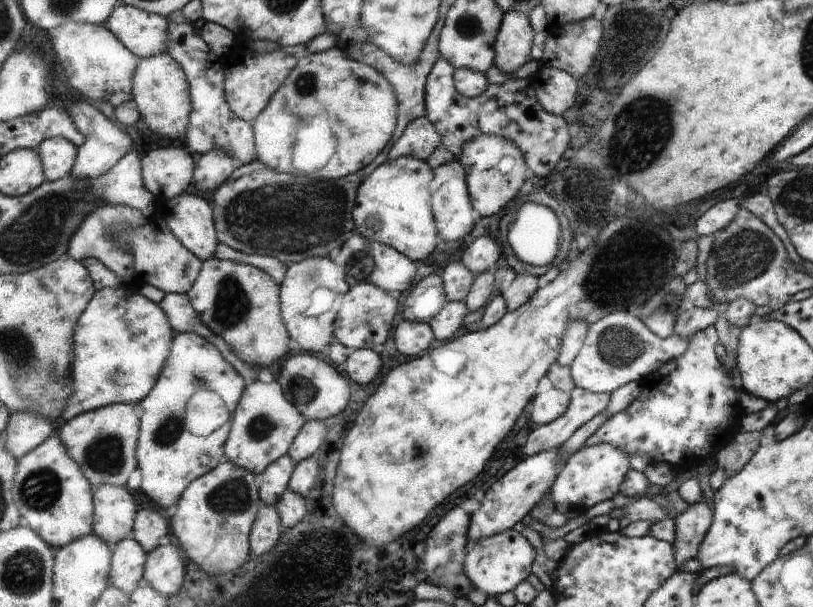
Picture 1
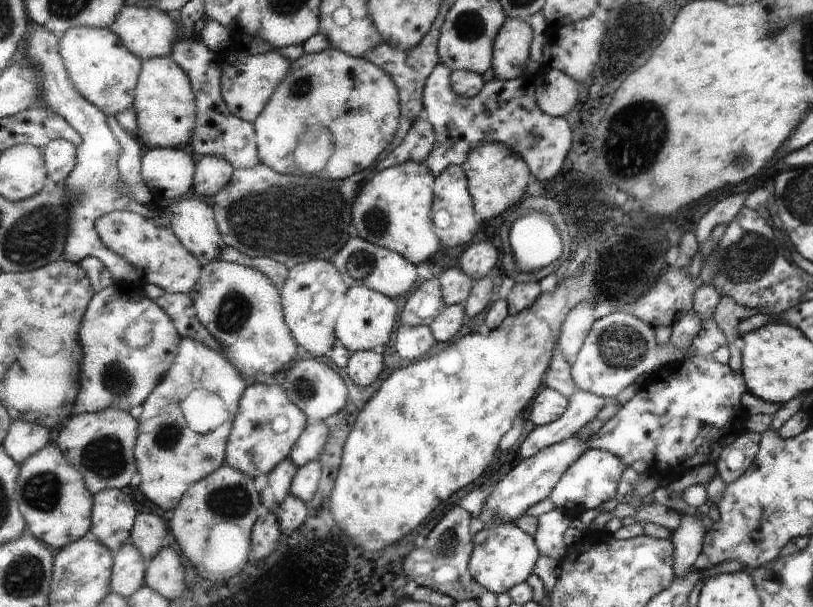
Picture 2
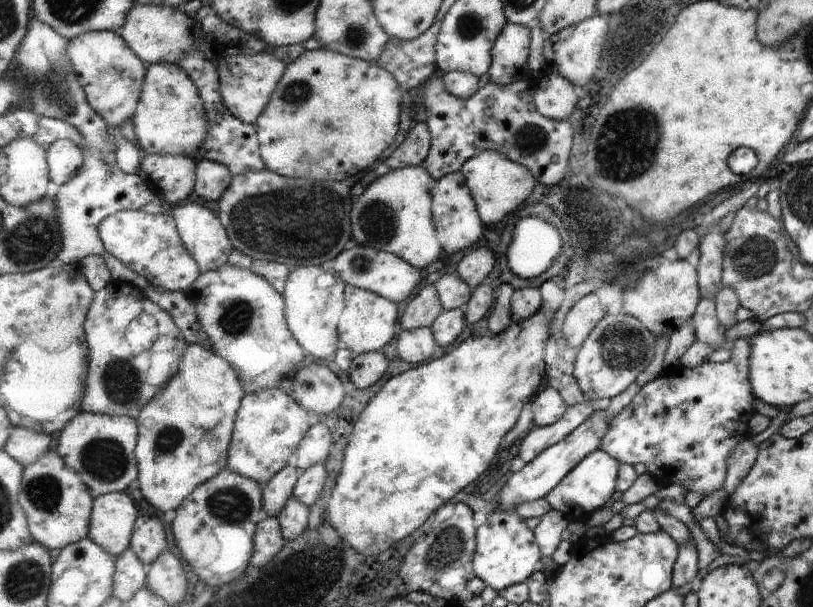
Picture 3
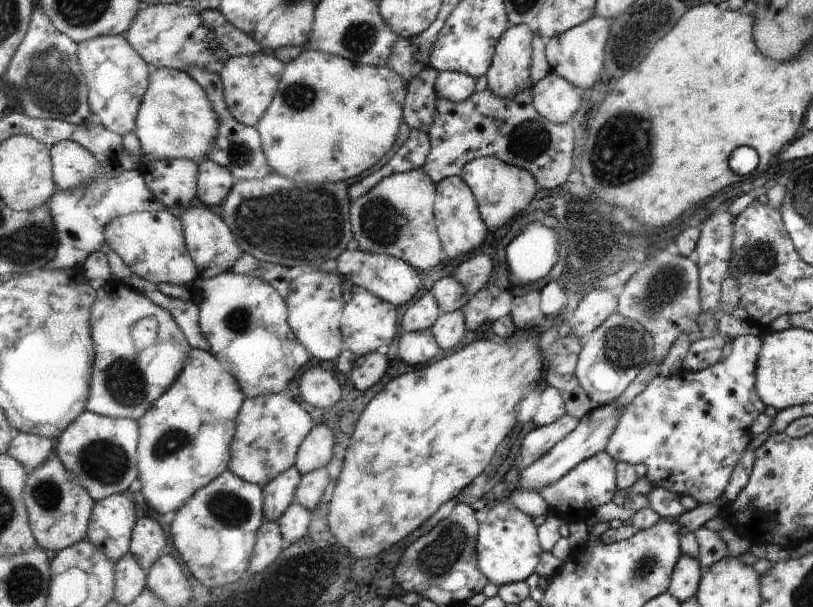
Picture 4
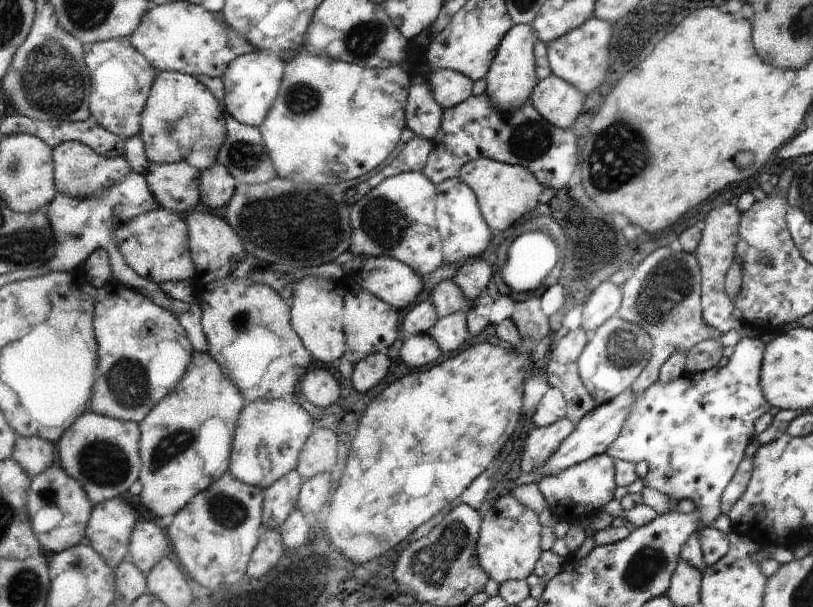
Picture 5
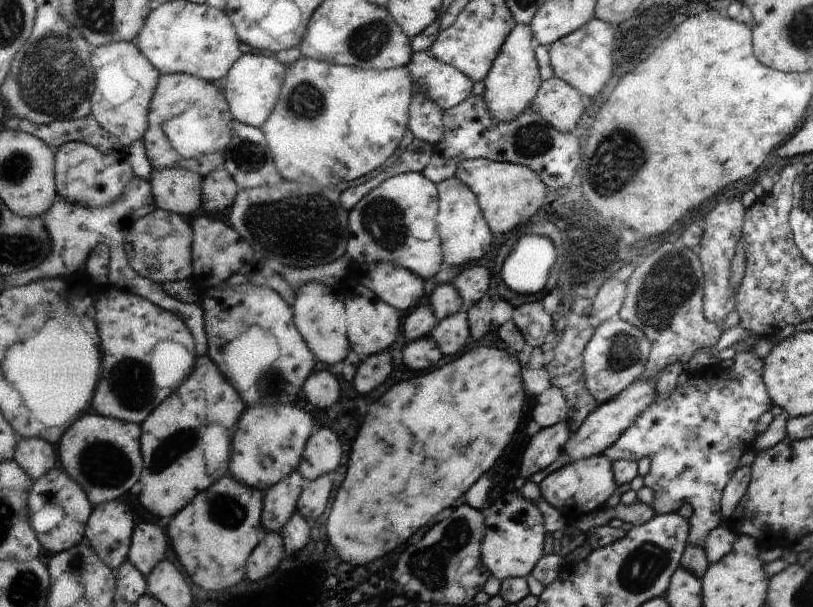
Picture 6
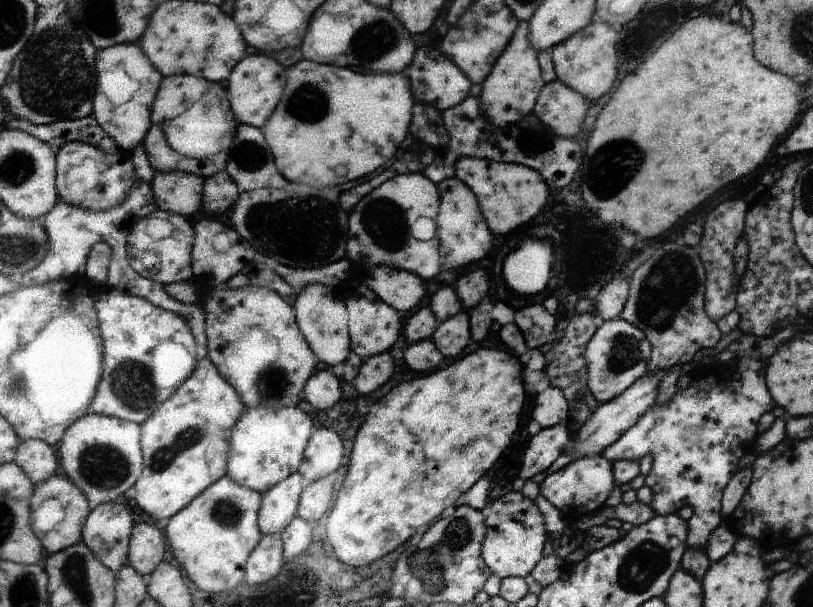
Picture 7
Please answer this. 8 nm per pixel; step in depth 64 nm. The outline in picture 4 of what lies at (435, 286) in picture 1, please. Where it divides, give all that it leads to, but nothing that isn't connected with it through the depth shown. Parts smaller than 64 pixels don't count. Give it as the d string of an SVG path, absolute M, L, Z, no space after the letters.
M427 290L427 294L423 298L419 298L417 302L413 302L411 308L405 312L403 332L411 334L411 332L431 330L439 318L441 318L441 306L439 306L435 294L431 290Z

